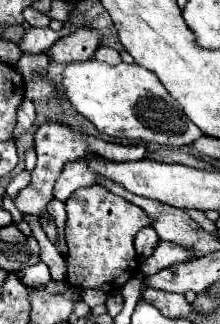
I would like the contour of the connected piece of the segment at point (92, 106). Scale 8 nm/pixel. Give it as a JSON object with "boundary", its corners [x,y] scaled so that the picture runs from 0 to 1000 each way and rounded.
{"boundary":[[[436,185],[327,191],[291,216],[291,272],[336,333],[491,420],[627,426],[782,457],[845,451],[918,420],[900,389],[855,370],[818,321],[727,259],[718,235],[627,198],[545,191],[491,204]]]}

